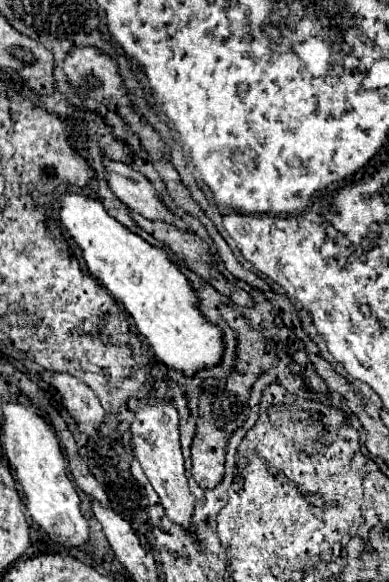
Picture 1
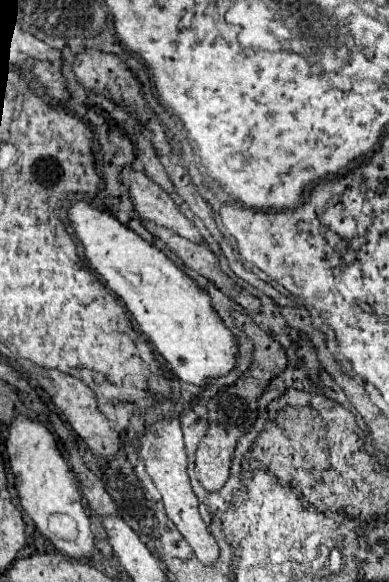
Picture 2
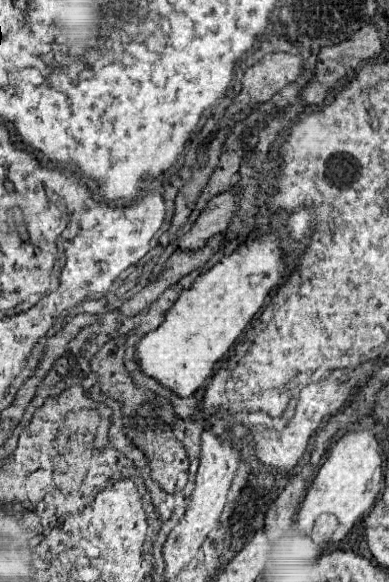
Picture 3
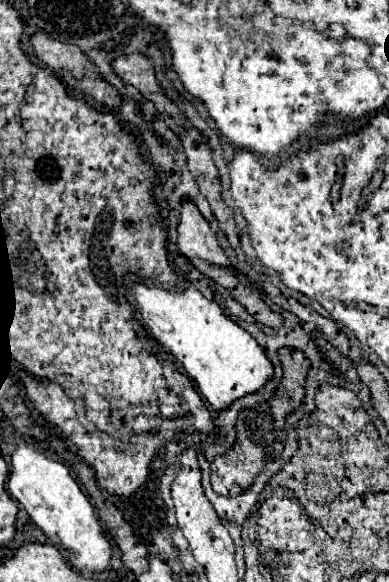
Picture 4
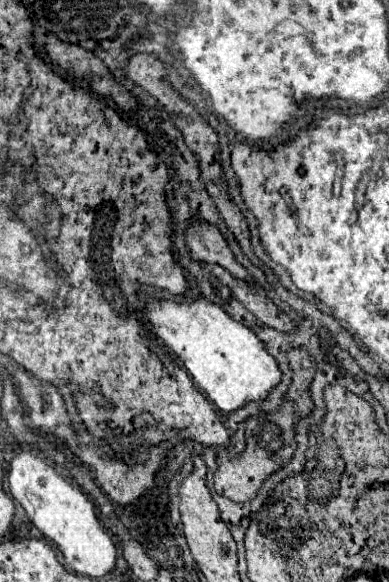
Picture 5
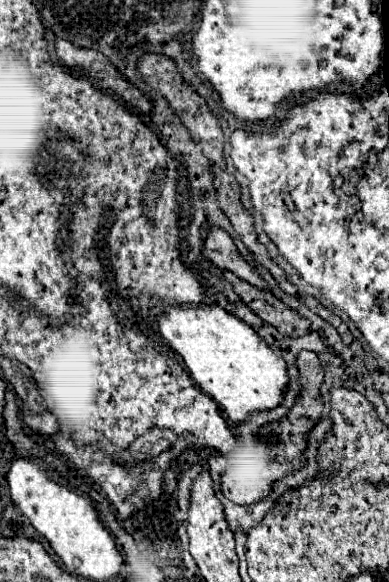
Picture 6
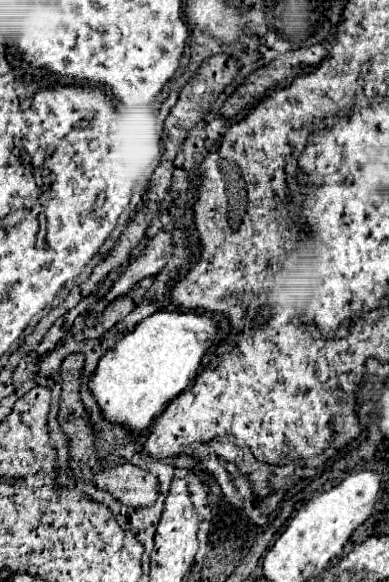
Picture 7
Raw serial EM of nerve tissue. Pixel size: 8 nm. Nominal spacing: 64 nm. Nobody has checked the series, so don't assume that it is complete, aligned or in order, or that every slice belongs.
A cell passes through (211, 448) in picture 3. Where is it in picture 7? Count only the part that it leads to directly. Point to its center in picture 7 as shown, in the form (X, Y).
(175, 542)

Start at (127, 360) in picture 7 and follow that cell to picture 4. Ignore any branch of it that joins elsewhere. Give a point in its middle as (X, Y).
(226, 363)

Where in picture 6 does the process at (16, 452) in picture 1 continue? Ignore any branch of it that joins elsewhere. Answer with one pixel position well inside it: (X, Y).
(66, 519)

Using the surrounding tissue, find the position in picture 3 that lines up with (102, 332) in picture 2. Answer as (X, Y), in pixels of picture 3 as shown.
(286, 332)

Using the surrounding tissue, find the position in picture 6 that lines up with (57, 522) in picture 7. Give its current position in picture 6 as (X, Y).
(331, 522)

